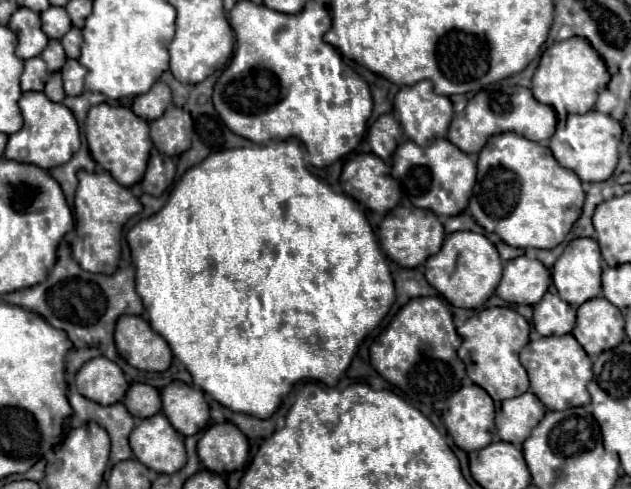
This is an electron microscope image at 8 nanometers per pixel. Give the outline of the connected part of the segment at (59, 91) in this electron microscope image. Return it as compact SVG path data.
M52 73L48 83L46 83L46 89L44 93L48 95L48 99L52 101L62 101L66 95L64 95L64 89L62 89L62 79L60 79L60 73Z

